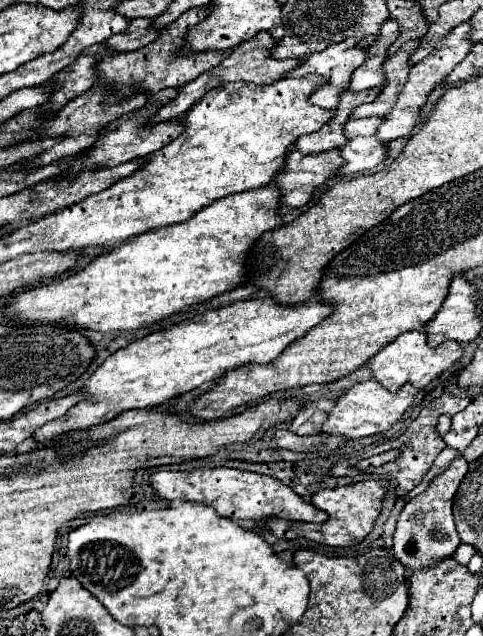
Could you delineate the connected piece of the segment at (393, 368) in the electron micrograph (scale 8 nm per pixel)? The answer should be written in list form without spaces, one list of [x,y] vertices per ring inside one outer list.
[[[410,330],[400,334],[394,342],[386,344],[378,354],[374,354],[366,366],[372,372],[372,378],[382,384],[386,390],[396,392],[402,384],[410,382],[416,388],[428,386],[436,376],[440,376],[448,366],[452,366],[462,356],[458,342],[444,342],[436,348],[430,348],[426,344],[426,334],[422,330]]]

